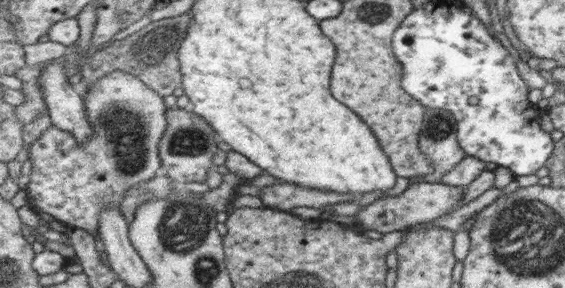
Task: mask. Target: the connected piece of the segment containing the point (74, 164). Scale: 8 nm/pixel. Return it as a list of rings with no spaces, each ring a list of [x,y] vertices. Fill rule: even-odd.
[[[114,70],[99,78],[90,91],[82,96],[93,135],[79,143],[73,133],[55,125],[42,131],[40,138],[29,145],[29,159],[33,168],[25,189],[28,203],[34,209],[47,212],[58,221],[79,227],[94,236],[99,234],[103,210],[115,208],[120,211],[127,190],[155,177],[156,171],[162,167],[158,159],[159,140],[167,129],[167,107],[146,73]]]

